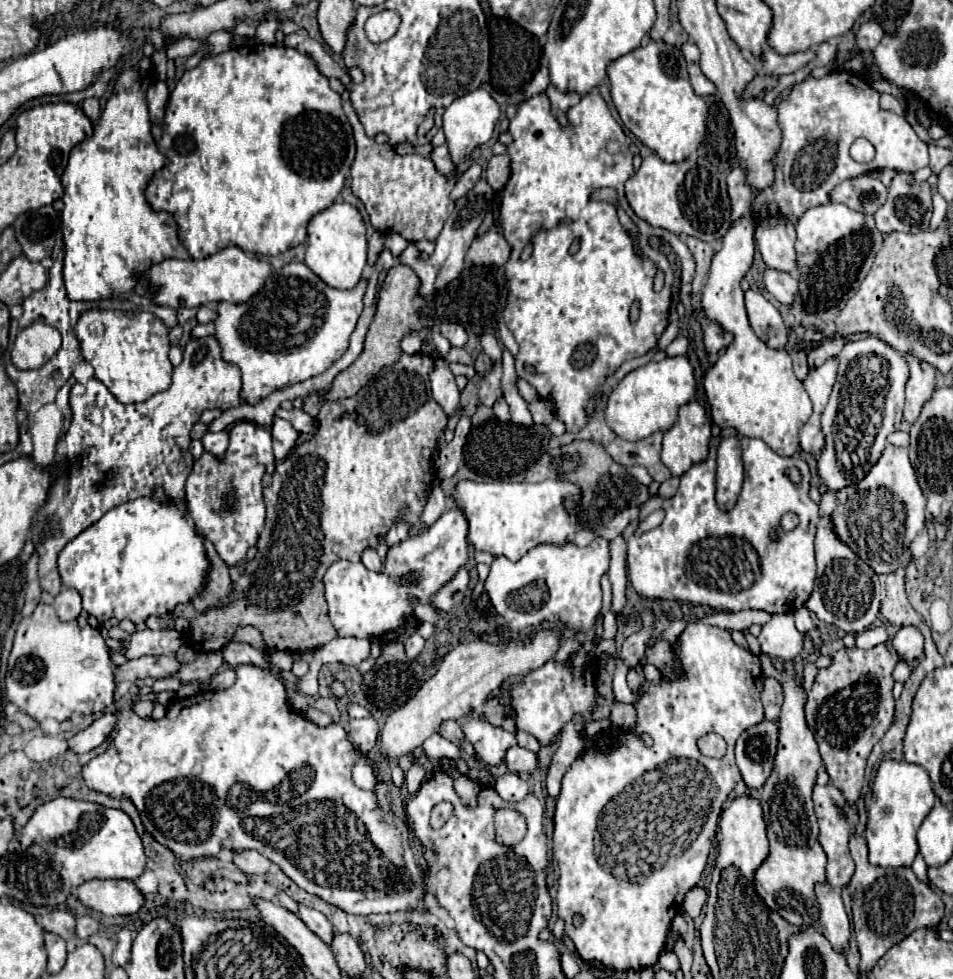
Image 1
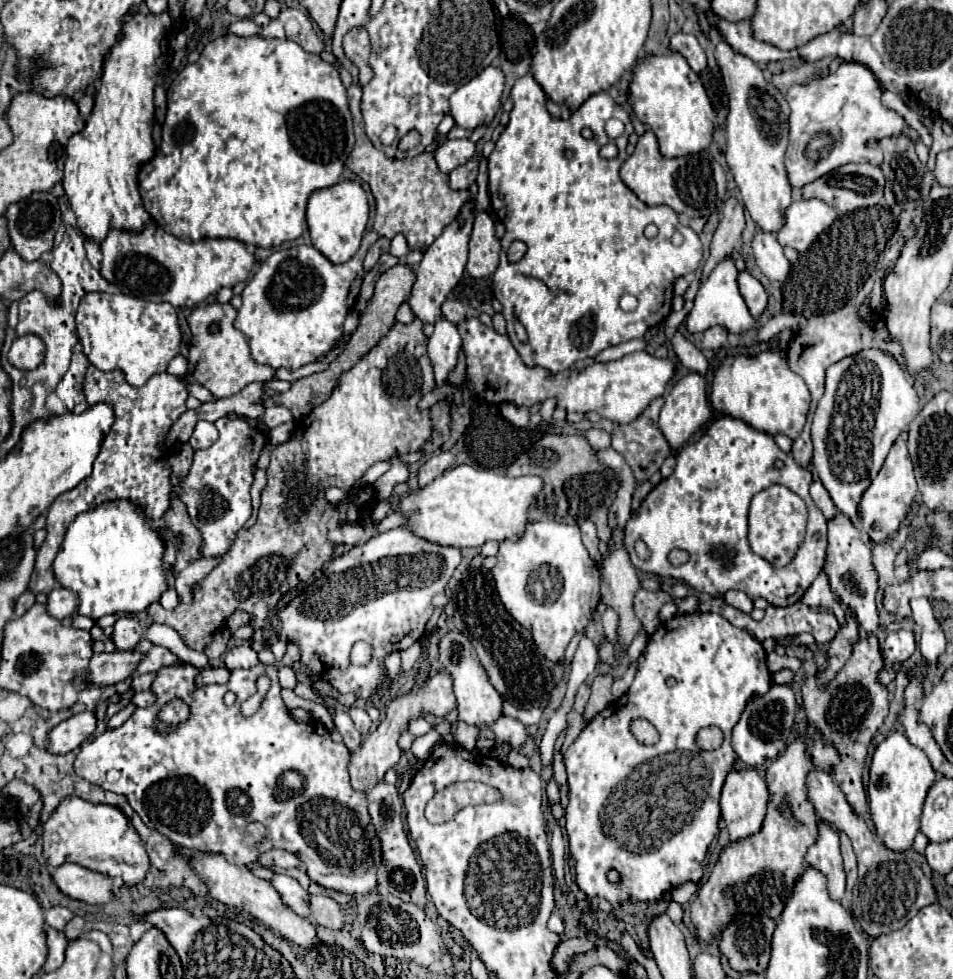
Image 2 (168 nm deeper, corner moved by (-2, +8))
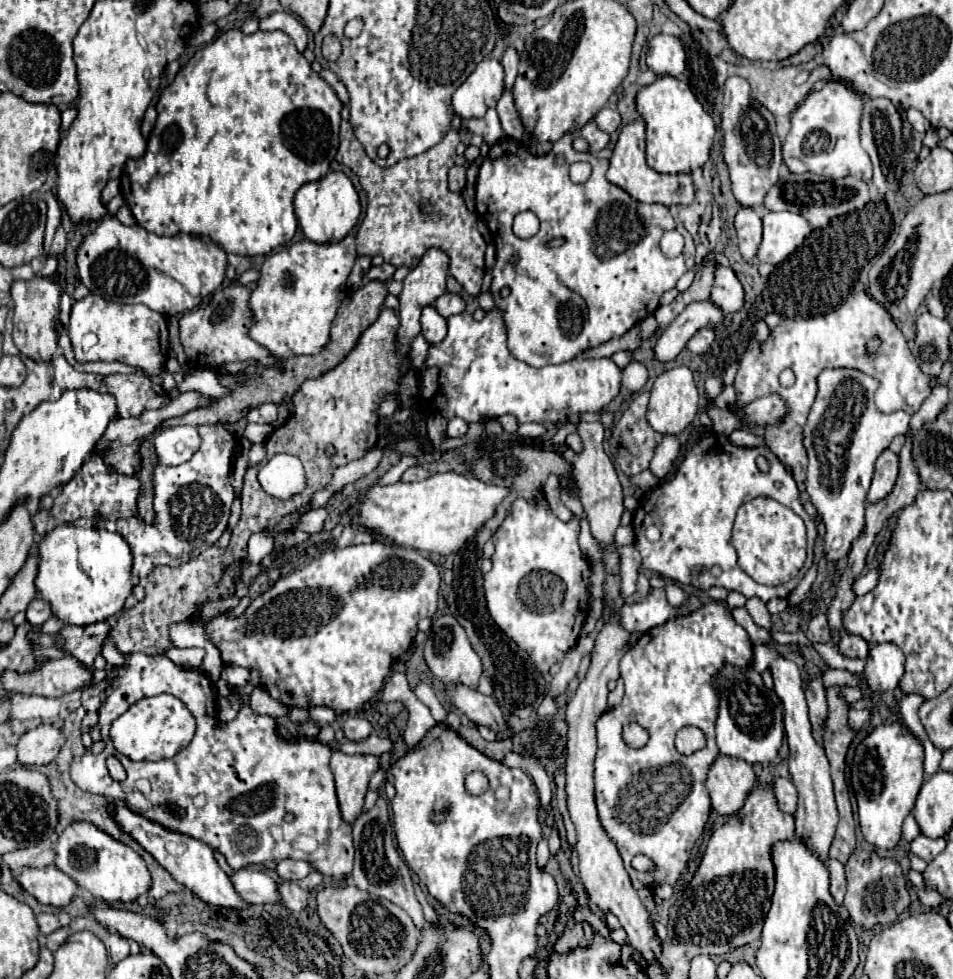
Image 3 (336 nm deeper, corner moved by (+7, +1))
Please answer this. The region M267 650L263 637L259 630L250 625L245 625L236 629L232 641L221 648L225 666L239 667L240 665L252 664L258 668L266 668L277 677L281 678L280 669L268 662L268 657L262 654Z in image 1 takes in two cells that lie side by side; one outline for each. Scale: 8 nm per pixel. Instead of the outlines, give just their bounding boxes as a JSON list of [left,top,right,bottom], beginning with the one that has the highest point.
[[232,625,267,652],[220,641,282,678]]

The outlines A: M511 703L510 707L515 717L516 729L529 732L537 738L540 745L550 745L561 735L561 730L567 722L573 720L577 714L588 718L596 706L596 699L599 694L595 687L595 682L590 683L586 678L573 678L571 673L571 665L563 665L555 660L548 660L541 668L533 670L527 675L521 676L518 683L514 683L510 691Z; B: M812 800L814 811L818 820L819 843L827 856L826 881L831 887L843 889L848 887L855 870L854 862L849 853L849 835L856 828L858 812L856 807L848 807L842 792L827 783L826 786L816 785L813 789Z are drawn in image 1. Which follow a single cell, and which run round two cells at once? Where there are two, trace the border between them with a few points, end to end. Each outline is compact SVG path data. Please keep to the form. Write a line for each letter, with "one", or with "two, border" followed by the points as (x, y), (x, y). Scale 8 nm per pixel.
A: one
B: one

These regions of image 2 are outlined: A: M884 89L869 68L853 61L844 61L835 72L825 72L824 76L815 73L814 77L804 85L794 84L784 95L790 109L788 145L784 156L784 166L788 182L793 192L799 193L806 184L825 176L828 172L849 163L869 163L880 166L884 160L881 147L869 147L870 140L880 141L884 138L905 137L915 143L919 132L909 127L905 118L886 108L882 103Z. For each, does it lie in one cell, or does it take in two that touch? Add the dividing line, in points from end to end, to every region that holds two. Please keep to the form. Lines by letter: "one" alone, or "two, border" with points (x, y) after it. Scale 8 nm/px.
A: one

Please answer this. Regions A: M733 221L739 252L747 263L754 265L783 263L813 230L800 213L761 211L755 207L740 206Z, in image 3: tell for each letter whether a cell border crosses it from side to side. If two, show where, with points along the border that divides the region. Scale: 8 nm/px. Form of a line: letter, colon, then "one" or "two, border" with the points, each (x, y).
A: two, border (762, 211), (760, 216), (762, 234), (755, 253), (755, 261), (757, 263)

